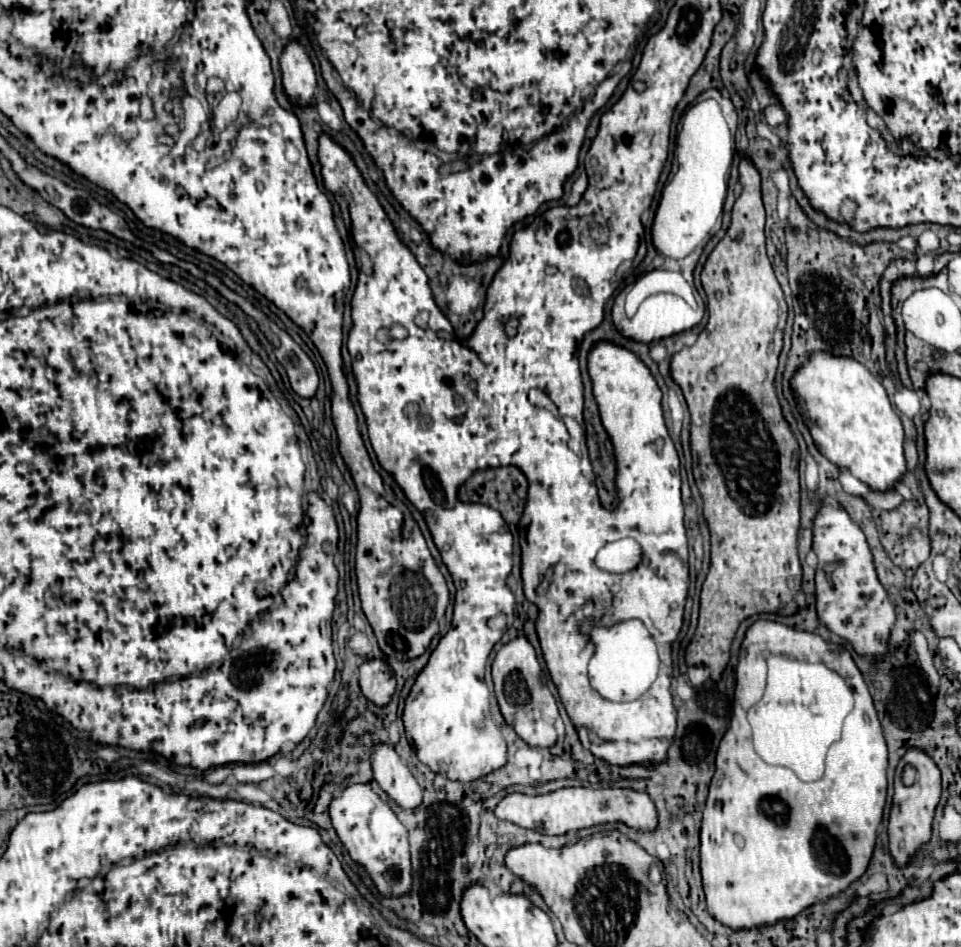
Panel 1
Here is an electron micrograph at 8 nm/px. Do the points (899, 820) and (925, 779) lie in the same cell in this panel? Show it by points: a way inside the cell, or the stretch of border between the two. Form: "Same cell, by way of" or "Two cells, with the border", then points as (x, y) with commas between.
Same cell, by way of (918, 801)

